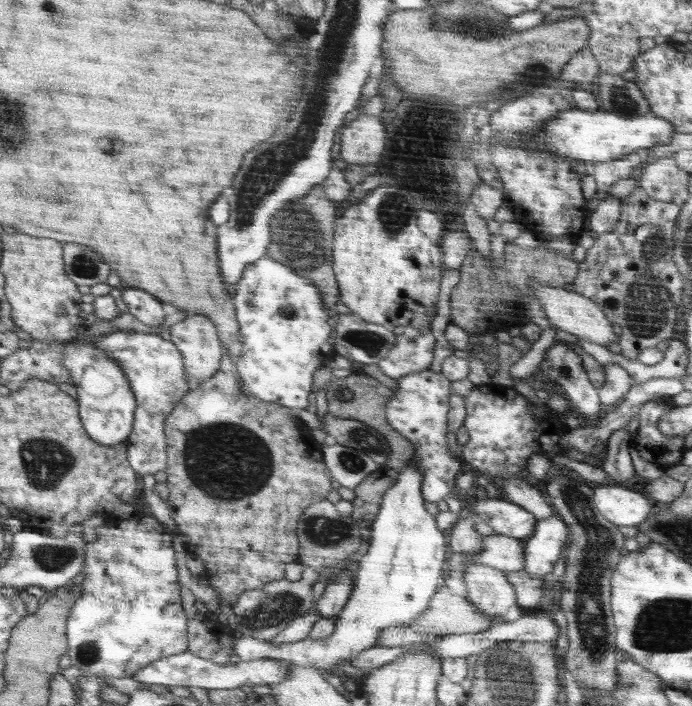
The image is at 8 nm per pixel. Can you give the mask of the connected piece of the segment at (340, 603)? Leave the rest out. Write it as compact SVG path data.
M342 572L334 582L326 584L324 593L315 600L313 610L324 618L338 615L348 602L352 589L352 574Z

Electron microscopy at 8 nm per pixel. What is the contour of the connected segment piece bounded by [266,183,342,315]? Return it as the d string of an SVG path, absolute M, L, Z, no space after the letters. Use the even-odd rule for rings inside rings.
M320 183L303 199L288 204L288 207L271 221L271 246L268 246L266 254L290 266L300 276L310 278L323 293L324 305L332 309L336 315L339 314L336 309L340 308L340 286L334 272L334 231L336 220L341 216L340 210L340 204L327 198L324 186Z

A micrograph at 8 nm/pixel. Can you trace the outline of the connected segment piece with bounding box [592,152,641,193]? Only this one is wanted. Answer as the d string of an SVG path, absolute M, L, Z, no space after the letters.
M635 152L622 156L617 160L594 164L593 173L600 192L608 193L611 186L622 179L628 179L633 169L640 163L639 155Z

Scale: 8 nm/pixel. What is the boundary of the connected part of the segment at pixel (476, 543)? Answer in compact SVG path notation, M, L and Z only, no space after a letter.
M464 513L449 530L452 552L478 556L483 551L483 535L474 529L475 516Z

